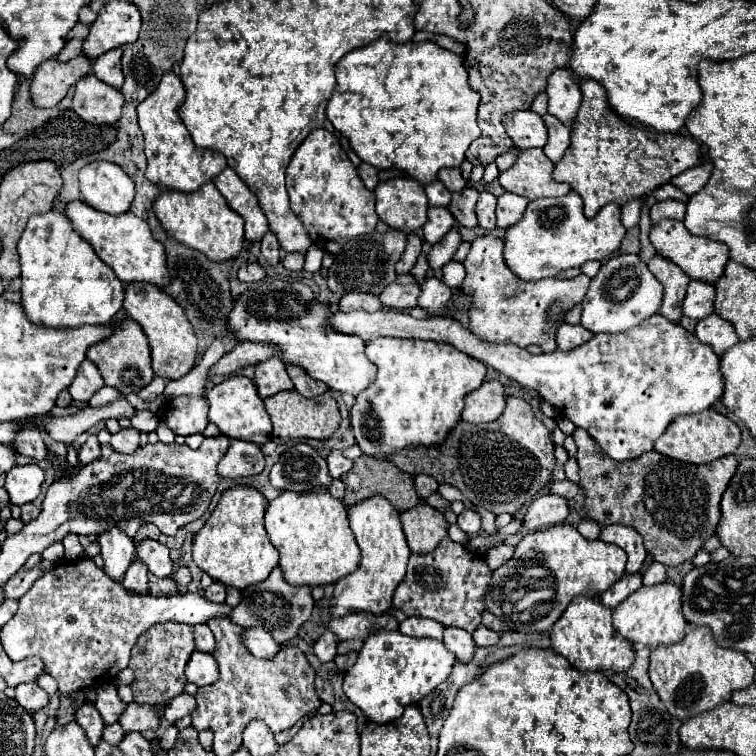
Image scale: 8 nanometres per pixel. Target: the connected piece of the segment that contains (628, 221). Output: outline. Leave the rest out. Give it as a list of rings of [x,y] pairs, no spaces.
[[[633,198],[631,202],[627,202],[621,208],[621,222],[625,228],[633,228],[639,224],[639,216],[641,216],[641,208],[643,208],[643,198]]]

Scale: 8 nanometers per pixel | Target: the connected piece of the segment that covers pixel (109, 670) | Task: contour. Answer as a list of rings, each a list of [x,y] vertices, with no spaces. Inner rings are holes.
[[[89,558],[73,562],[57,562],[51,570],[43,572],[41,578],[19,598],[17,614],[1,628],[1,644],[11,660],[25,660],[37,656],[45,664],[45,672],[51,674],[61,694],[71,694],[85,686],[101,686],[107,680],[115,678],[129,664],[129,652],[135,646],[137,638],[147,632],[153,624],[163,622],[183,622],[183,624],[203,624],[215,616],[229,616],[231,608],[227,604],[213,604],[199,594],[177,594],[177,596],[141,596],[125,590],[121,584],[115,584],[105,576],[101,568]]]

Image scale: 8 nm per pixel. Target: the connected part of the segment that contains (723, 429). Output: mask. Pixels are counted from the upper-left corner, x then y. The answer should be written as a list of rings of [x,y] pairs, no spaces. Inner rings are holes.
[[[709,408],[709,410],[697,412],[697,414],[685,414],[685,416],[675,418],[667,426],[663,436],[655,442],[655,450],[669,456],[669,458],[681,460],[681,462],[709,464],[709,462],[713,462],[717,458],[733,454],[737,450],[739,442],[741,442],[739,426],[733,420],[729,420],[727,416],[723,416],[717,410]]]

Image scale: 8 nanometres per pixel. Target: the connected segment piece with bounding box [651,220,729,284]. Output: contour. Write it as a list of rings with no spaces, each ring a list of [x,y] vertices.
[[[661,220],[657,226],[653,226],[651,228],[651,242],[659,254],[663,254],[665,258],[669,258],[677,266],[681,266],[689,278],[703,280],[709,284],[715,284],[715,280],[719,280],[719,276],[723,274],[725,264],[729,260],[729,250],[725,244],[715,242],[715,240],[707,240],[701,236],[693,236],[685,228],[685,224],[677,222],[677,220]]]

